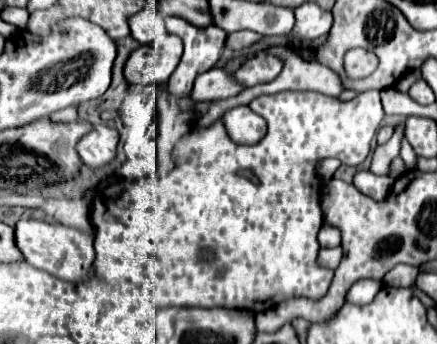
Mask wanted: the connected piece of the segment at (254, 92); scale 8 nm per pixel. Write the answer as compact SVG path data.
M274 45L274 47L268 47L266 49L270 55L278 57L284 67L282 67L282 73L270 81L270 83L264 83L264 85L254 85L254 87L248 87L244 93L240 93L238 97L230 97L226 99L226 105L224 107L234 107L234 105L248 105L252 99L260 97L260 95L274 95L274 93L280 93L280 91L318 91L318 93L324 93L324 95L340 95L342 93L342 85L340 85L340 77L332 71L332 69L326 69L324 65L318 65L318 63L308 63L304 61L290 45Z

